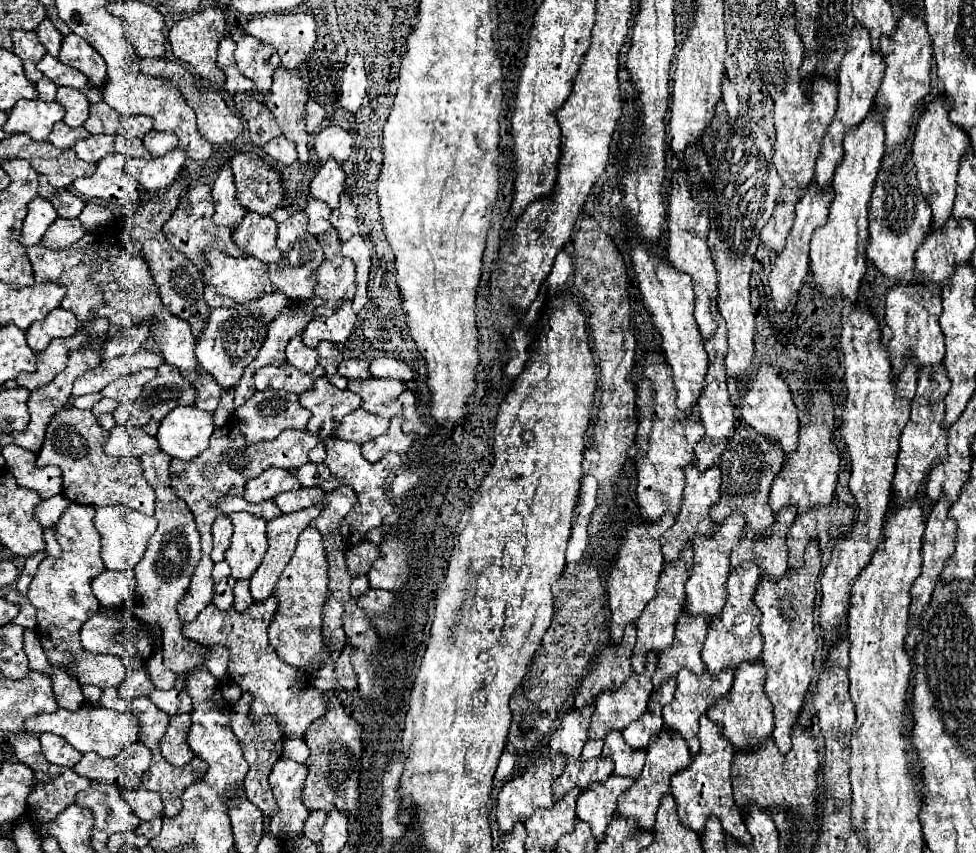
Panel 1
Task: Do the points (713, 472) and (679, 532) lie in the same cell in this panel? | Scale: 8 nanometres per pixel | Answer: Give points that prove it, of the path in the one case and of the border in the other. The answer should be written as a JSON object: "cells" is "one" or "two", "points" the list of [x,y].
{"cells":"one","points":[[689,501]]}

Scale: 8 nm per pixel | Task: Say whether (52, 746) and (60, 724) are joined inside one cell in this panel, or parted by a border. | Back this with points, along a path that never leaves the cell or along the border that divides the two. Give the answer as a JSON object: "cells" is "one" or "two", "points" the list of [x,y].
{"cells":"two","points":[[39,736],[45,732],[55,733],[57,736],[63,737],[74,749],[83,754]]}

